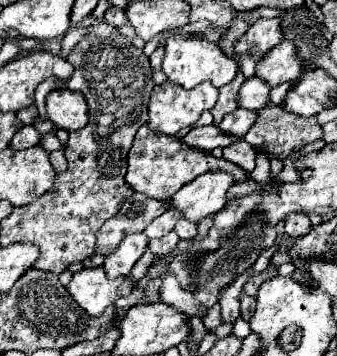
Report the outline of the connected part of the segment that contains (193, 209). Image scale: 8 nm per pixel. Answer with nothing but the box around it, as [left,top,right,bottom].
[172,171,232,223]

